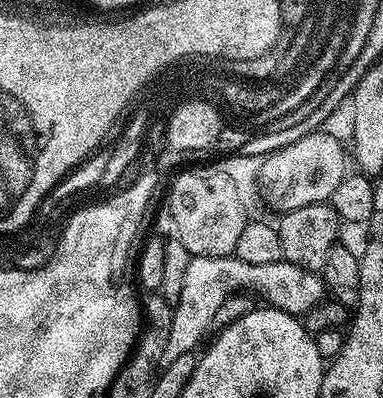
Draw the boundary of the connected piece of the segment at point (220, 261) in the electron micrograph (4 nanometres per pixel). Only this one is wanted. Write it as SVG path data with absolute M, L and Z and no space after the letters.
M234 254L218 258L194 256L190 266L186 266L182 290L172 305L170 338L166 342L166 354L162 354L162 365L174 362L181 354L196 352L201 347L200 339L210 332L211 319L217 313L218 306L236 293L249 293L256 298L261 296L265 305L300 318L325 299L326 289L317 273L294 266L289 260L250 266L250 262L242 262Z

